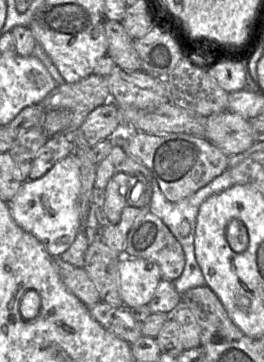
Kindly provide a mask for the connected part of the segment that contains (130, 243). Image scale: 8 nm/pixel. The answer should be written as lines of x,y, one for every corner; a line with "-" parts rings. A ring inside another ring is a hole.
151,211
138,216
131,226
127,234
124,257
144,258
155,262
161,270
162,279
172,283
180,277
185,267
185,254
181,244
164,222

